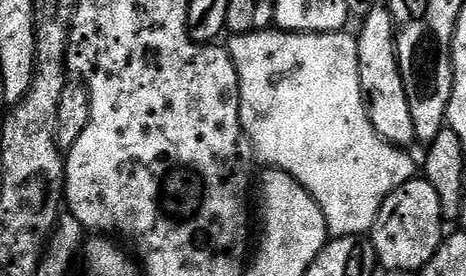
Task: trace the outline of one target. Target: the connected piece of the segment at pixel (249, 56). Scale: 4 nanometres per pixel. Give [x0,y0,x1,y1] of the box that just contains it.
[226,30,418,237]

